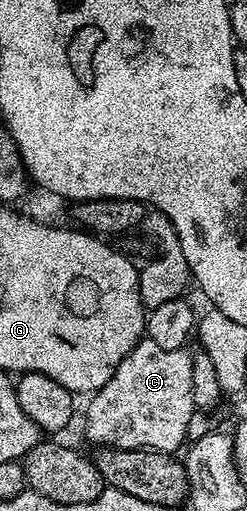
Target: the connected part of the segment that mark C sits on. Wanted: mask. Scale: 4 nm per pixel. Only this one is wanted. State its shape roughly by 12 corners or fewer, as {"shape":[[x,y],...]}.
{"shape":[[143,337],[86,406],[115,450],[187,441],[191,351]]}

